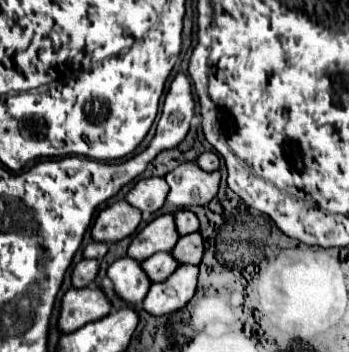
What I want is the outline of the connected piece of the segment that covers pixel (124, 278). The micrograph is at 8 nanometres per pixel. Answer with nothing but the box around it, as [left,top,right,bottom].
[107,256,151,306]

